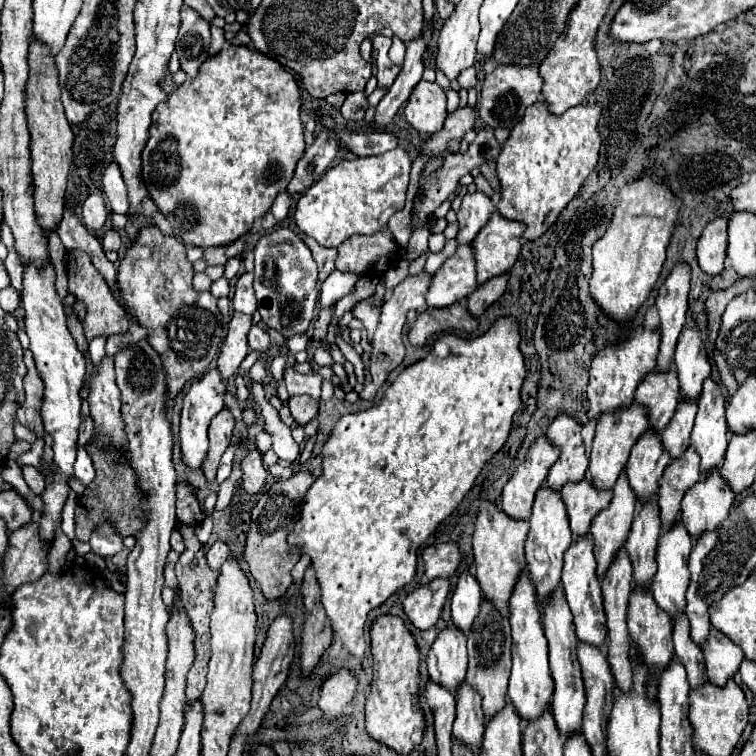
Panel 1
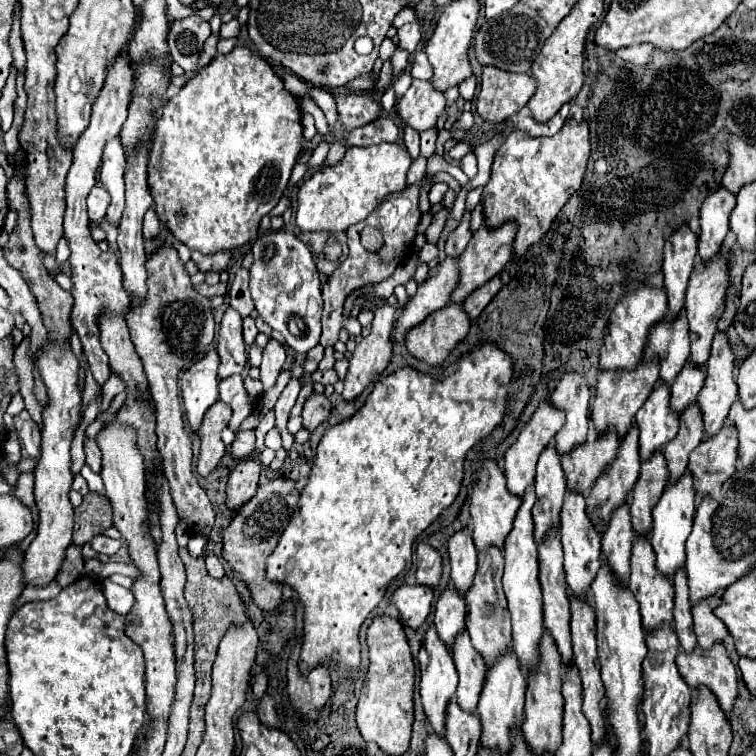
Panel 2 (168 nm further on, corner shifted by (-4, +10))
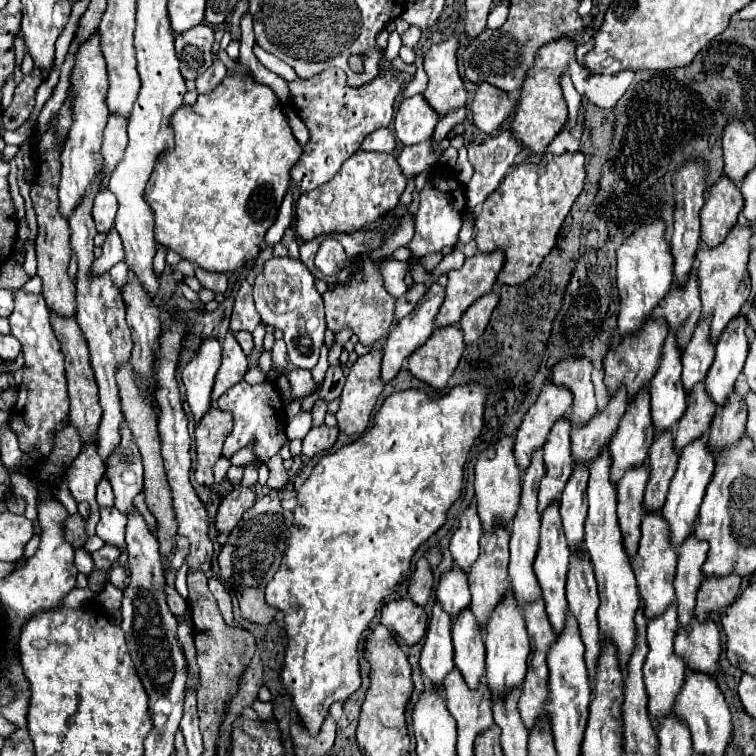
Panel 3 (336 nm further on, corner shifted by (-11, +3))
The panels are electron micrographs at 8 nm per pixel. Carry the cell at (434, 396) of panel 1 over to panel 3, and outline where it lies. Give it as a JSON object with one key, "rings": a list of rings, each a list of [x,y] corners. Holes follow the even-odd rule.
{"rings":[[[466,383],[466,385],[458,385],[452,387],[446,395],[442,397],[430,397],[424,389],[406,389],[406,391],[394,391],[392,395],[388,395],[382,403],[382,407],[378,409],[378,413],[374,415],[374,425],[362,433],[356,441],[350,441],[346,445],[342,445],[338,451],[324,455],[312,475],[308,477],[308,481],[298,489],[298,507],[294,509],[294,525],[290,527],[290,539],[288,539],[288,549],[286,555],[276,571],[276,575],[268,581],[266,585],[266,601],[284,611],[284,621],[286,621],[286,633],[288,633],[288,649],[286,649],[286,657],[284,657],[284,669],[282,669],[282,683],[284,687],[290,691],[292,699],[294,699],[294,707],[300,713],[300,719],[304,723],[304,727],[316,735],[318,729],[322,727],[322,721],[328,715],[328,709],[334,701],[346,701],[358,687],[360,687],[360,665],[358,665],[358,643],[360,637],[364,633],[364,629],[368,627],[368,623],[376,617],[378,609],[384,605],[386,597],[390,597],[390,593],[396,589],[396,585],[402,581],[402,577],[408,573],[410,569],[410,561],[412,555],[416,553],[416,549],[430,539],[446,521],[446,511],[452,507],[452,503],[460,497],[462,493],[462,481],[464,481],[464,463],[466,463],[466,455],[470,451],[470,447],[474,445],[474,441],[478,439],[480,431],[484,429],[484,407],[486,407],[486,399],[488,399],[490,389],[482,387],[478,383]]]}

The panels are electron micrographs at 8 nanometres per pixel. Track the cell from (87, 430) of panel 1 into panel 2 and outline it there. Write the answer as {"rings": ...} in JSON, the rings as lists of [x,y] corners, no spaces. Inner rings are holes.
{"rings":[[[85,438],[85,454],[87,454],[85,464],[87,464],[93,472],[99,474],[99,472],[101,472],[101,450],[99,450],[97,442]]]}

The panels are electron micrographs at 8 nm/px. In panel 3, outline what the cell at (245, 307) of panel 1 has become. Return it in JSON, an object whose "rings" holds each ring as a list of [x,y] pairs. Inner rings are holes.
{"rings":[[[242,281],[236,301],[234,301],[234,311],[232,311],[232,323],[230,329],[236,331],[254,331],[260,325],[260,315],[254,309],[254,301],[252,301],[252,285],[248,281]]]}

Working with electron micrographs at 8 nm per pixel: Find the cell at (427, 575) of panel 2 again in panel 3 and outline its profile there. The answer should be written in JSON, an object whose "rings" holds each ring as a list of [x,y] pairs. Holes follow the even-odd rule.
{"rings":[[[420,557],[416,563],[416,573],[410,581],[410,589],[408,595],[412,601],[416,601],[418,605],[426,605],[430,595],[432,595],[432,587],[434,587],[434,573],[430,563],[426,561],[426,557]]]}

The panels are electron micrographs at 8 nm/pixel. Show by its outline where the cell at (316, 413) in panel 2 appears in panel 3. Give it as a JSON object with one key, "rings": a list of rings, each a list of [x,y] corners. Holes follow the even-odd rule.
{"rings":[[[320,425],[308,431],[308,435],[304,437],[304,447],[302,447],[302,455],[306,457],[314,457],[316,453],[328,449],[334,445],[338,437],[338,429],[336,427],[328,427],[328,425]]]}

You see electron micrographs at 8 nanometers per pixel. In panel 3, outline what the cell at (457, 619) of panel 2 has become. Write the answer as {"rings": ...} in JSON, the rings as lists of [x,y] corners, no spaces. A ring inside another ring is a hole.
{"rings":[[[452,567],[448,573],[440,577],[436,599],[440,601],[442,609],[452,619],[456,619],[470,605],[468,577],[462,571],[456,571],[456,567]]]}

